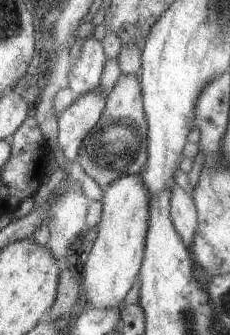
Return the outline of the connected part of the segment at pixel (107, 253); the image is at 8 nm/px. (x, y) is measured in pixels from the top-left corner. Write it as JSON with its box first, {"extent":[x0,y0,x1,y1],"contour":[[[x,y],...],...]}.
{"extent":[80,174,149,310],"contour":[[[140,174],[126,175],[102,189],[102,217],[97,225],[98,237],[80,275],[83,279],[83,295],[91,307],[120,310],[136,283],[136,276],[141,273],[149,228],[149,191],[146,184],[142,183]]]}

